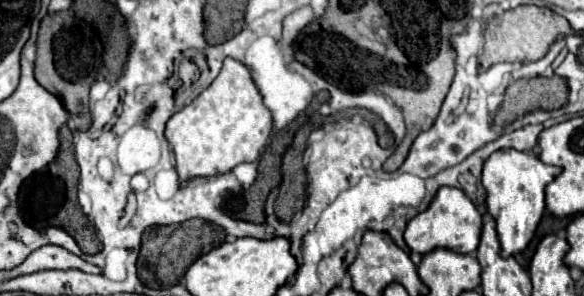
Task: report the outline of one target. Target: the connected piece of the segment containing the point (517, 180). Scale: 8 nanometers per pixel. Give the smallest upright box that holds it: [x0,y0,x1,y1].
[481,149,559,257]

